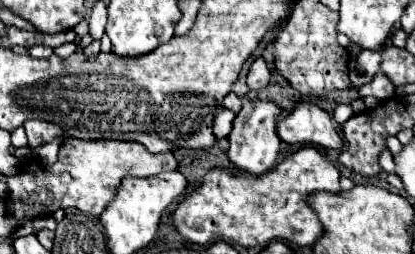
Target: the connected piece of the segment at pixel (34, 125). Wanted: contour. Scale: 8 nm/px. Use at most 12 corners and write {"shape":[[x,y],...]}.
{"shape":[[41,120],[23,124],[29,148],[37,148],[55,138],[63,138],[63,130]]}

